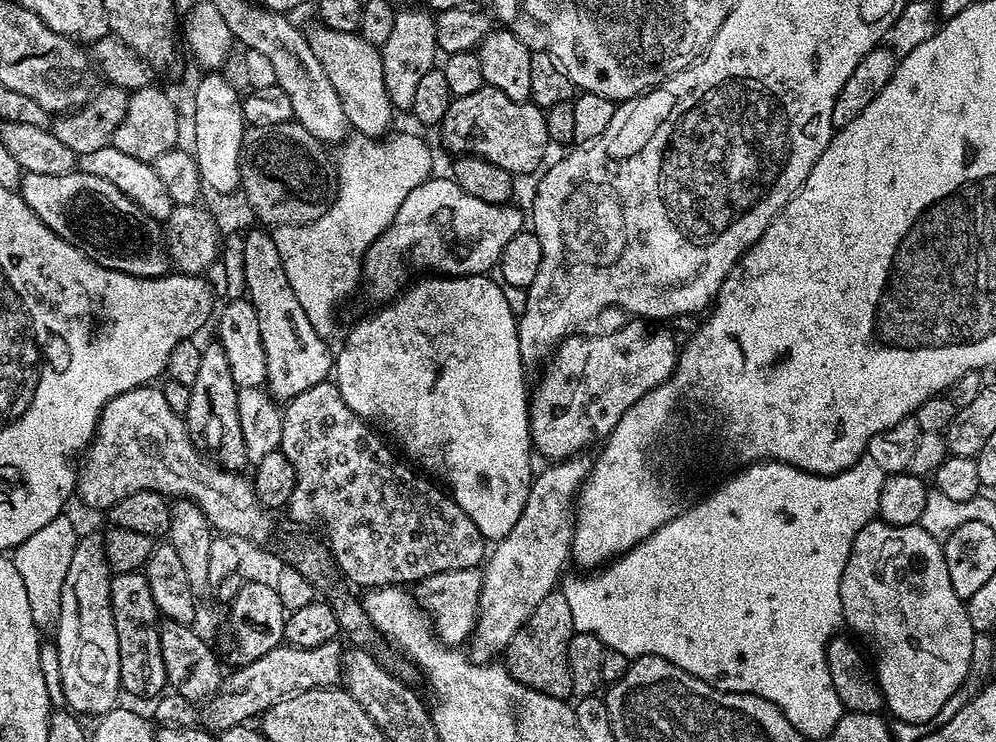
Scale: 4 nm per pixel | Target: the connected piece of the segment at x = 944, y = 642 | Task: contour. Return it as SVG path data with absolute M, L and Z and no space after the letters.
M876 518L866 525L854 538L854 546L850 550L850 558L846 558L846 566L842 570L842 582L840 583L840 598L842 600L843 623L849 624L860 636L868 636L870 643L876 647L876 664L874 663L874 675L876 683L880 685L880 693L884 695L884 708L893 712L896 720L905 720L915 724L928 724L948 704L948 699L959 690L968 676L968 671L974 663L974 629L965 601L956 593L954 586L950 586L950 572L946 570L946 558L941 541L930 538L926 530L922 530L915 524L910 526L894 526L886 524Z

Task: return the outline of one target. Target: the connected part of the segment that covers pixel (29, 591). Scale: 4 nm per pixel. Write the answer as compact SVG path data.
M68 514L54 518L54 522L46 522L42 530L30 534L26 542L14 549L14 559L22 583L26 586L26 599L30 604L30 615L34 618L36 627L44 630L46 626L55 625L60 614L60 599L62 598L62 582L66 578L66 570L70 570L70 558L74 556L78 531L72 525Z

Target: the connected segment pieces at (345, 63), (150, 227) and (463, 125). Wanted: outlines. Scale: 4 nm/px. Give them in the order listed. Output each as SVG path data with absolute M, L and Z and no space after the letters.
M322 23L309 27L306 35L310 48L322 64L326 78L330 78L342 102L342 110L346 110L349 125L361 136L383 137L392 124L394 109L382 78L380 48L363 40L359 32L335 32Z
M74 171L70 174L34 174L24 172L20 178L19 196L24 199L24 206L39 220L49 233L62 238L64 243L74 246L98 266L115 272L125 272L131 276L159 278L169 271L170 261L162 247L162 228L150 214L146 214L118 186L110 186L106 178L94 178L94 174Z
M487 86L474 90L474 94L455 97L449 103L438 132L441 142L452 154L481 156L513 174L539 169L544 151L550 148L544 109L531 102L514 102L514 98L506 98L502 90Z

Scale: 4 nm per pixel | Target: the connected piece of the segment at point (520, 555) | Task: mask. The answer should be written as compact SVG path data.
M577 454L549 463L544 466L548 468L542 469L537 476L535 473L518 520L508 534L495 541L493 548L496 549L493 552L491 549L480 577L479 607L474 624L476 641L472 644L471 652L473 657L492 658L496 651L497 655L507 648L510 638L528 620L538 602L557 587L561 579L560 570L570 558L576 493L590 471L589 461L584 461L584 458Z

